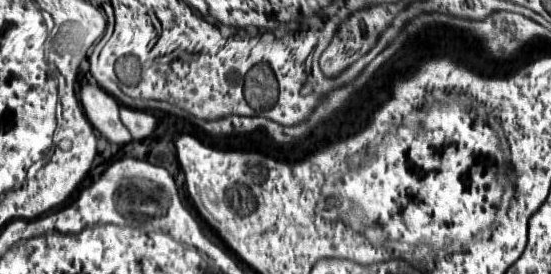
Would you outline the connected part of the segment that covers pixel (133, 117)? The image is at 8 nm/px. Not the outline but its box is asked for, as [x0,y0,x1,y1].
[121,107,157,141]

